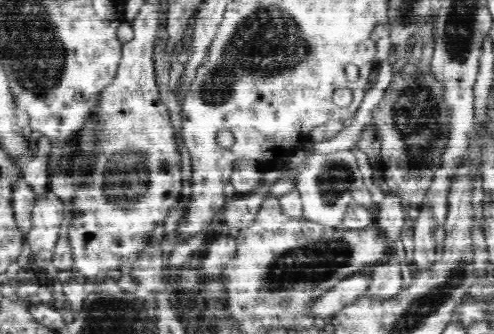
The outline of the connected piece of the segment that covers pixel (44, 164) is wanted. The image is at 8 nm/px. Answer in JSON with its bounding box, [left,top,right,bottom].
[23,136,52,194]

